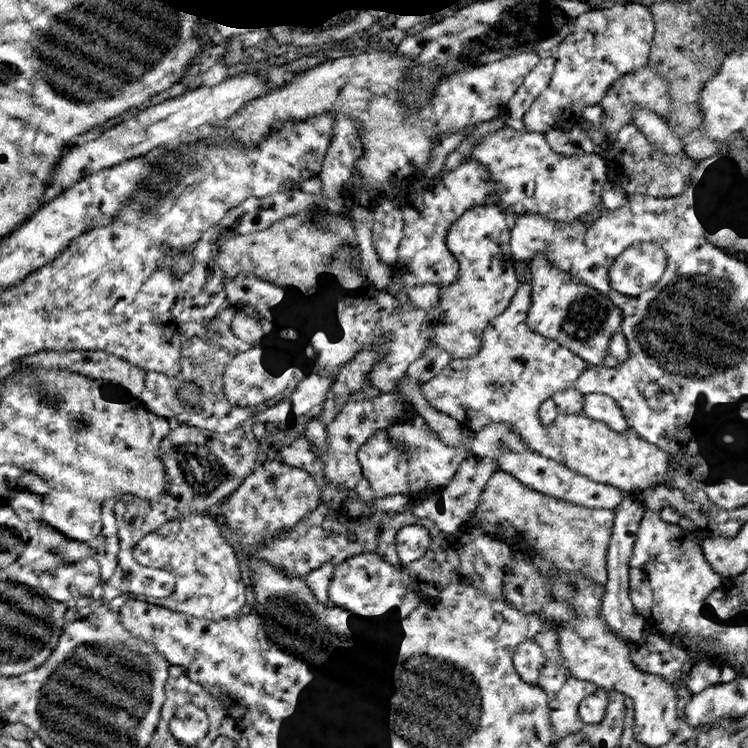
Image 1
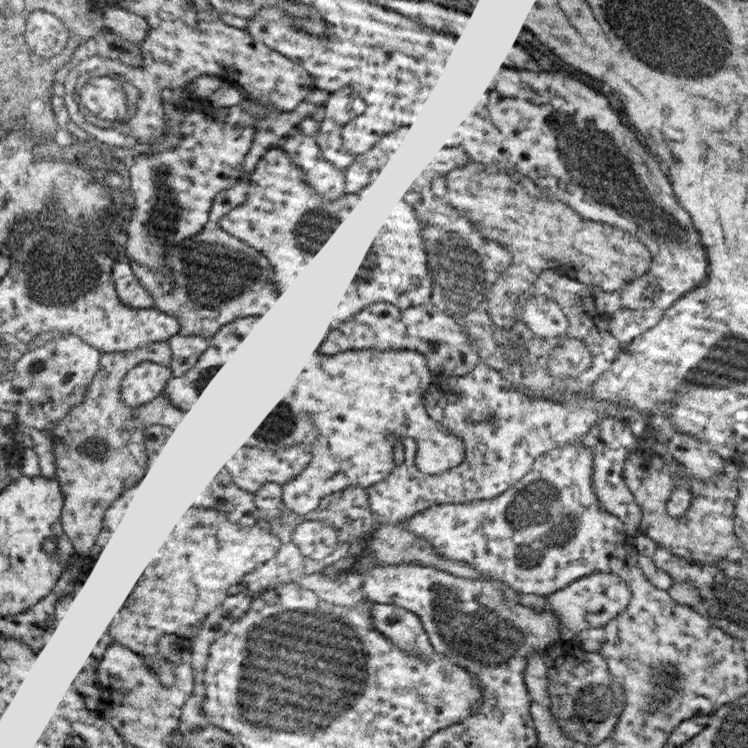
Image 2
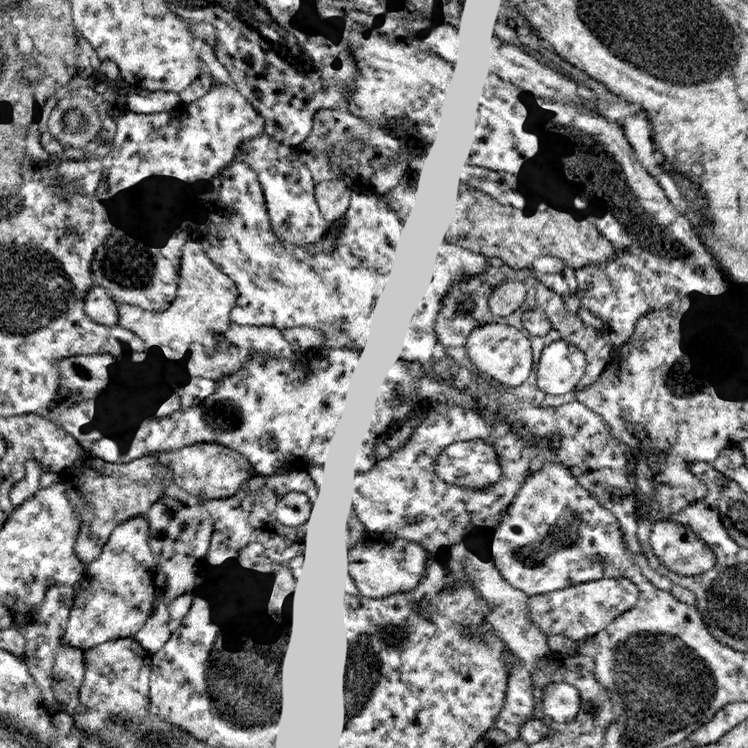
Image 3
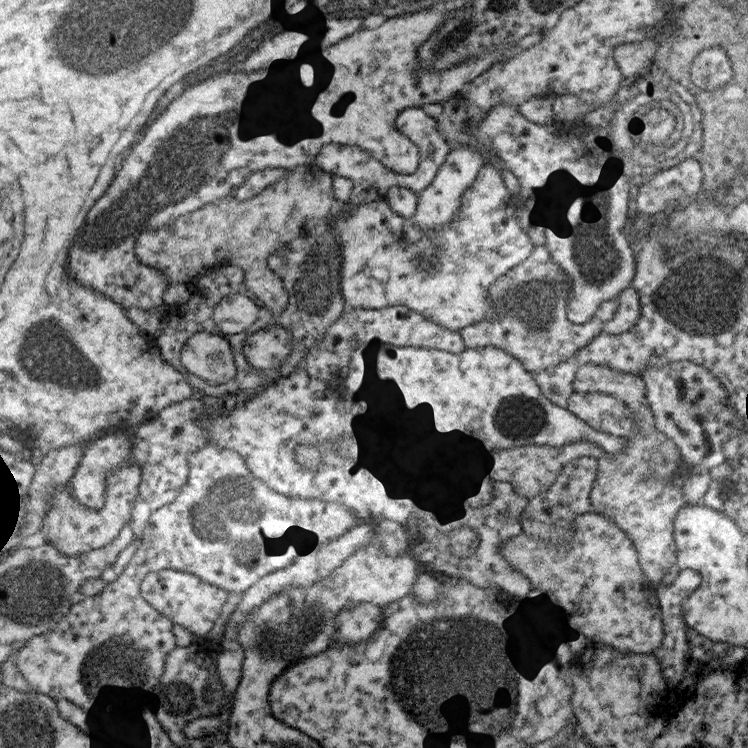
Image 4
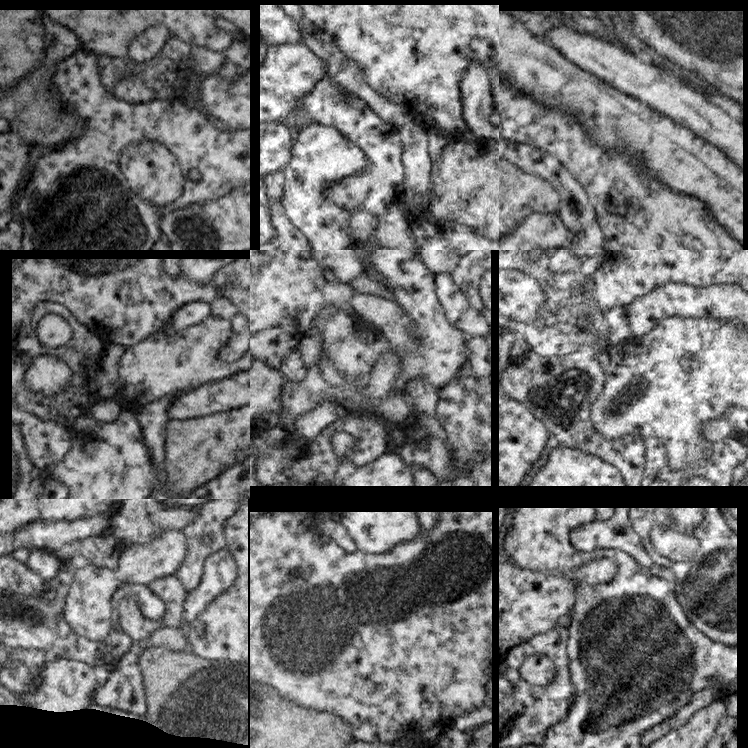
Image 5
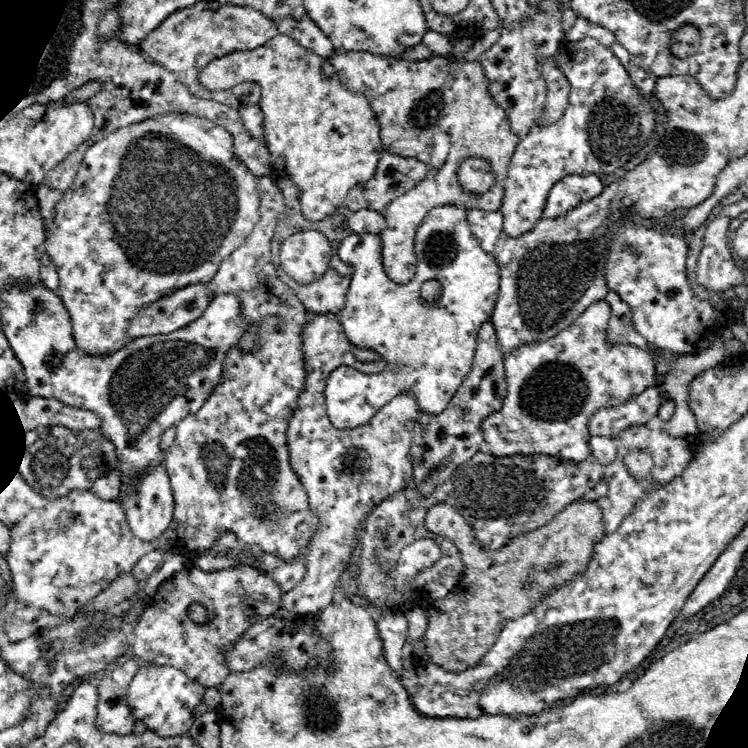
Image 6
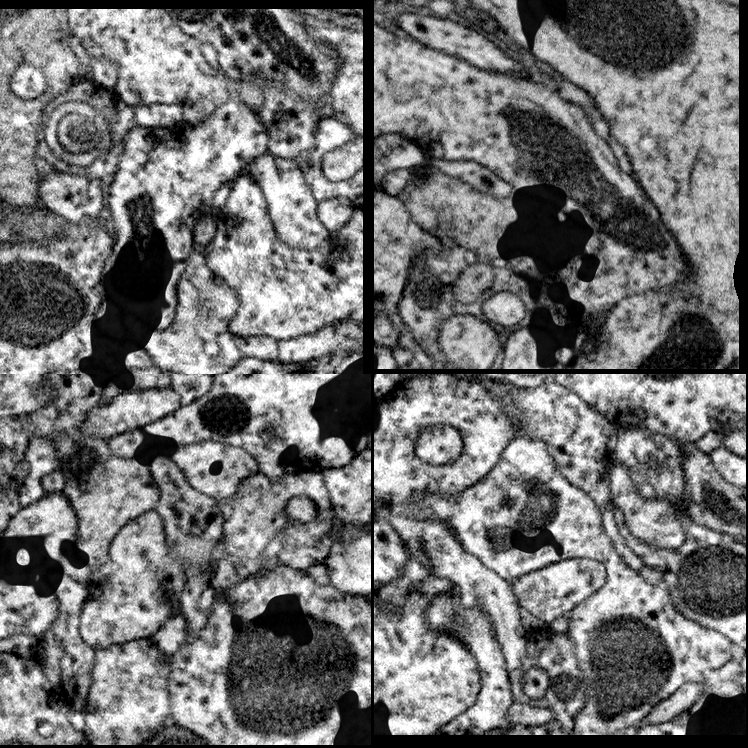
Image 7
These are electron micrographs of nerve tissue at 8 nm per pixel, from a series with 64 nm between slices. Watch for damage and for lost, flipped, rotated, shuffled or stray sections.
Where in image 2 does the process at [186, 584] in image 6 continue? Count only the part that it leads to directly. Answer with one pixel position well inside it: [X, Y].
[706, 531]

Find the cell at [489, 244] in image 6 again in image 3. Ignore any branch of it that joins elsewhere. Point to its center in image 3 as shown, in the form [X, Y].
[192, 390]

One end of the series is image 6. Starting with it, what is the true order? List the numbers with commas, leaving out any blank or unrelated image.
6, 2, 4, 7, 3, 1, 5

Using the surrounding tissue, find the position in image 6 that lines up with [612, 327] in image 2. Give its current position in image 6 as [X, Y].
[393, 613]

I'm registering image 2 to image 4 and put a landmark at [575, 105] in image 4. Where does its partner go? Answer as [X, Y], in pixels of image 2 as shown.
[191, 83]

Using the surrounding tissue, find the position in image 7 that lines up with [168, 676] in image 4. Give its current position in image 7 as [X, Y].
[577, 663]

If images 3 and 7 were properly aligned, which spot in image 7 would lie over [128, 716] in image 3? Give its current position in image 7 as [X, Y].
[145, 717]

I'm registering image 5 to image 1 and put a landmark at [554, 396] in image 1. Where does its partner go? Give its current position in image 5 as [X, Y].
[233, 309]

